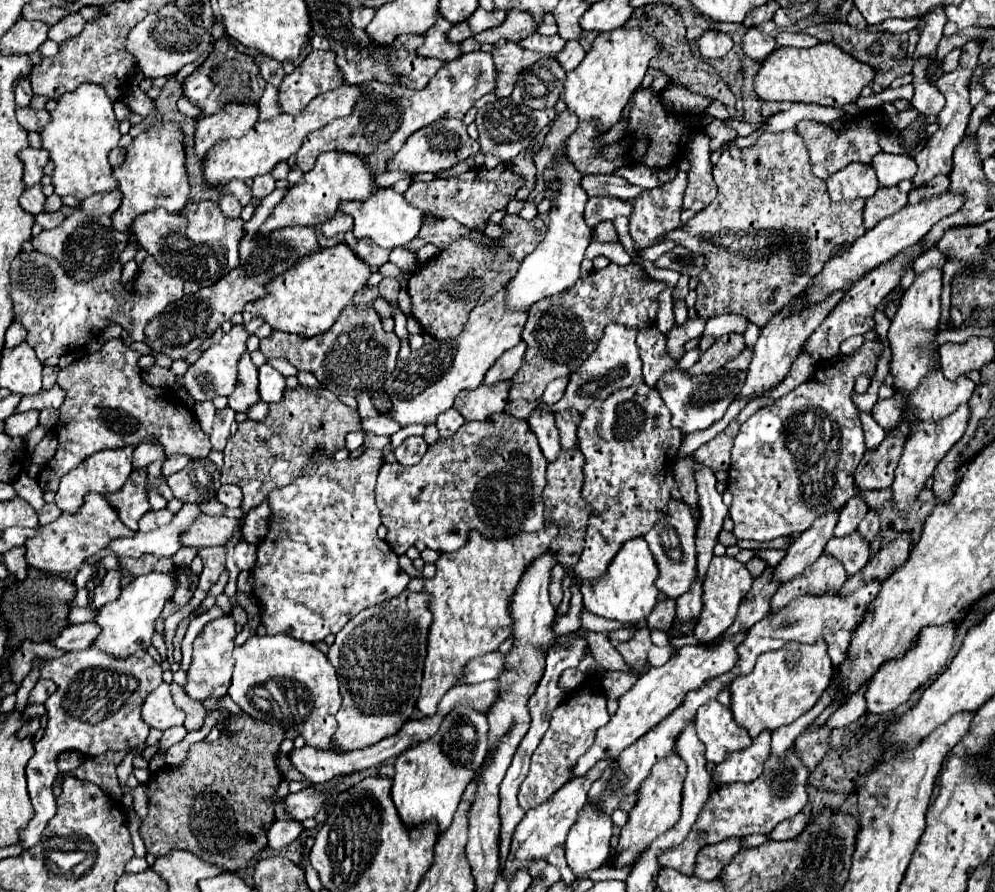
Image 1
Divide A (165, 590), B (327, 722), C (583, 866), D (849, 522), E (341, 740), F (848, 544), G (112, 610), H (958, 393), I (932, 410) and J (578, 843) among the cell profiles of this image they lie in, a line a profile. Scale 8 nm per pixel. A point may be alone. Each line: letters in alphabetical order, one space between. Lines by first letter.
A G
B
C J
D
E
F
H I

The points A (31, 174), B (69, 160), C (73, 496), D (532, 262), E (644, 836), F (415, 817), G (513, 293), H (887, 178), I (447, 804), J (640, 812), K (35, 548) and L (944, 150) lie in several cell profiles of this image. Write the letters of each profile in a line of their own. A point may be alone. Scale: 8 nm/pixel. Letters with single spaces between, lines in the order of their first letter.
A
B
C
D G
E J
F I
H
K
L

